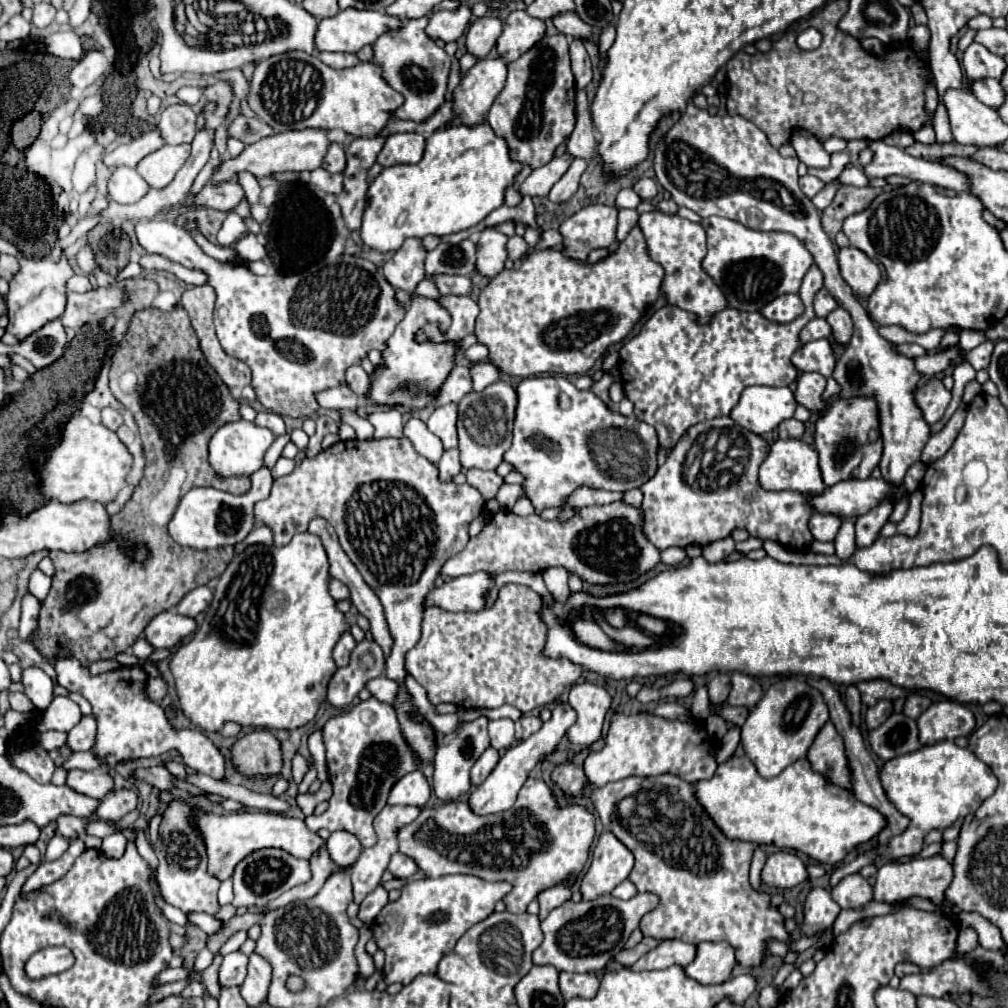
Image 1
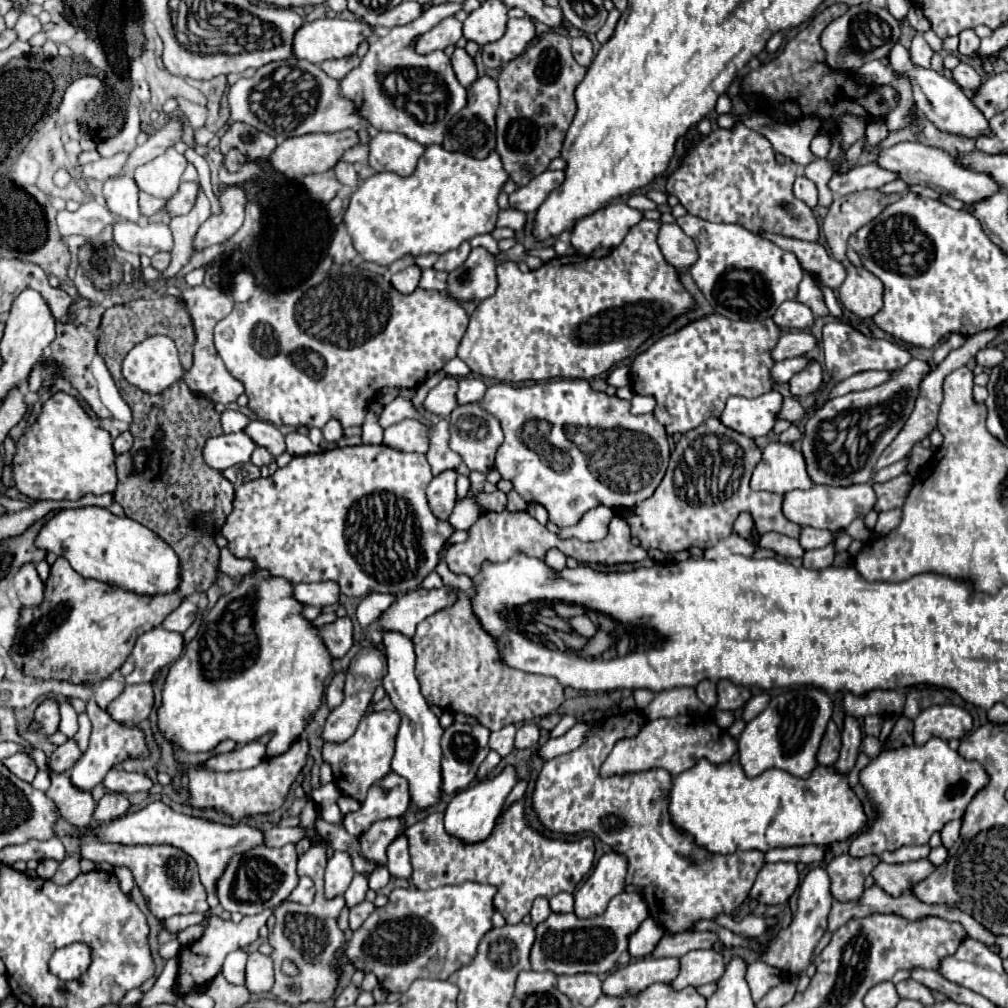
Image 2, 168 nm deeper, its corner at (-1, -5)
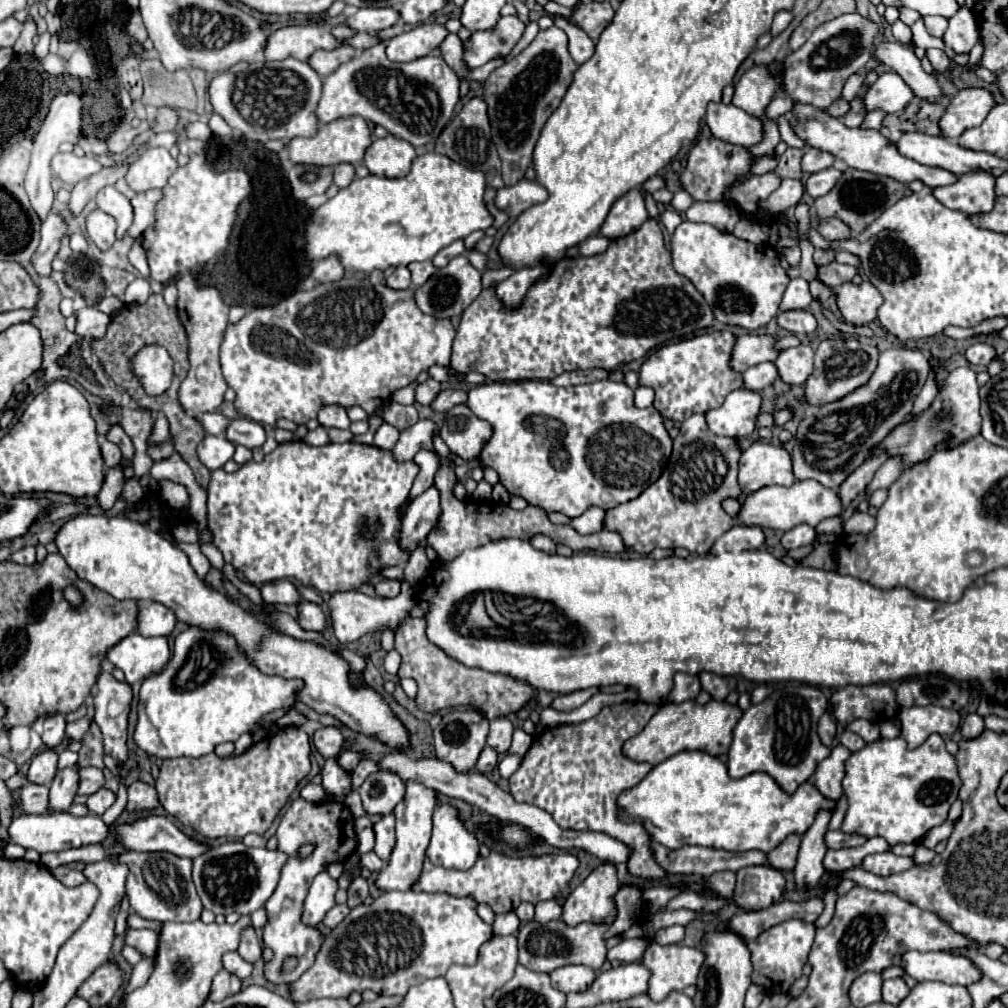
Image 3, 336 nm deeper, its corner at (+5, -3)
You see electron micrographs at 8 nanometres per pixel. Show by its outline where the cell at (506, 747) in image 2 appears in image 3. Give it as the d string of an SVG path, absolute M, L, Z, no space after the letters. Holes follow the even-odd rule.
M495 718L491 720L491 730L487 736L487 744L499 752L505 754L511 746L511 734L513 734L513 724L509 722L509 718Z

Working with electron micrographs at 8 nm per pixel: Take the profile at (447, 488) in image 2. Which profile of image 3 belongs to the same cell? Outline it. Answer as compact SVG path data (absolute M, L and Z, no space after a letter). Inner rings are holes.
M435 486L425 490L409 504L401 520L401 538L399 538L399 544L401 548L405 548L405 552L413 552L417 544L425 540L425 536L435 528L439 512L441 512L439 492Z

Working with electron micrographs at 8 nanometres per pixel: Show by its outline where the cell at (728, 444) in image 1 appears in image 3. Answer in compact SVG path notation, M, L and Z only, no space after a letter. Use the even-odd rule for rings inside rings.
M693 414L691 418L687 418L681 424L679 436L673 440L673 454L669 458L669 464L665 468L665 472L661 474L661 478L651 484L645 492L641 492L641 496L637 496L637 500L629 500L629 504L619 504L617 508L611 508L605 512L605 530L617 532L623 540L623 544L639 554L649 554L655 548L687 548L693 554L705 556L711 546L715 544L715 540L725 534L731 528L731 516L721 508L721 502L725 498L737 498L741 494L741 488L737 484L737 460L741 456L739 446L735 444L733 438L723 438L723 436L715 436L705 422L703 414ZM713 454L723 456L725 464L727 464L727 474L719 476L713 464Z

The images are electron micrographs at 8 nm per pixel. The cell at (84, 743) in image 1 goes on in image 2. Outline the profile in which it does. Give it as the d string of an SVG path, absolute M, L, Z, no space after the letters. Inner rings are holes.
M71 738L67 740L65 744L61 744L53 754L51 754L51 760L49 760L49 766L55 770L55 772L67 772L71 770L71 766L75 766L75 762L81 758L81 750L77 746L77 742Z

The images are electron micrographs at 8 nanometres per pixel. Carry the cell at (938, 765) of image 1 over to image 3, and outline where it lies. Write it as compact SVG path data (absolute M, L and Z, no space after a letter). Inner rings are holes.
M931 734L919 748L909 750L905 740L893 738L893 740L877 740L871 744L865 744L865 748L853 752L849 760L845 762L845 776L843 776L843 792L847 796L847 812L845 820L841 824L843 832L857 832L867 838L881 836L891 846L895 844L915 844L923 840L923 836L933 828L947 820L947 812L951 802L955 802L961 780L957 774L955 758L945 750L945 742L939 734Z

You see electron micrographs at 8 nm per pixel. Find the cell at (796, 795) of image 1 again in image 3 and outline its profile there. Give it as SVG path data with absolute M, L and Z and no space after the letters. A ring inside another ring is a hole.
M687 750L657 764L637 786L621 792L621 796L617 798L617 806L619 806L619 818L623 822L627 820L641 822L645 832L649 832L649 836L655 842L671 850L691 844L691 846L723 848L731 852L747 852L747 850L769 852L775 846L779 846L789 834L805 834L807 828L813 824L817 810L833 808L835 804L823 798L811 782L801 784L797 792L789 796L765 772L753 772L741 780L733 780L727 774L727 766L719 758L705 752Z

